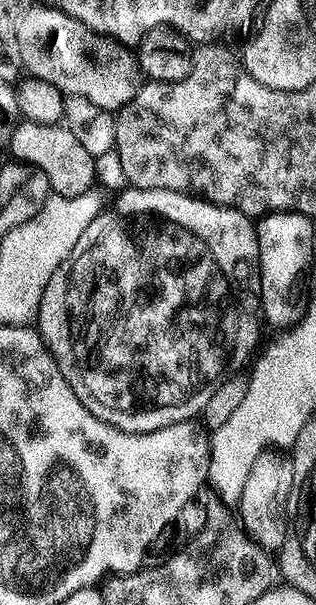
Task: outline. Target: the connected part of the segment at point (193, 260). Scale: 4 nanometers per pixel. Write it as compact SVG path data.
M128 187L117 197L120 198L113 205L111 202L103 213L96 216L94 223L90 223L90 227L82 231L82 239L74 243L74 251L70 251L70 255L58 267L58 271L54 271L50 283L44 288L38 332L44 338L48 352L58 363L66 383L70 383L74 395L78 395L82 407L86 407L90 415L113 425L115 429L121 429L123 433L149 433L162 427L170 427L179 421L192 421L195 413L196 416L203 414L210 395L214 395L214 391L218 391L218 387L222 387L222 383L229 377L239 374L244 364L247 366L253 360L261 344L262 314L258 288L260 252L253 218L237 209L214 205L195 195L175 193L169 189Z

